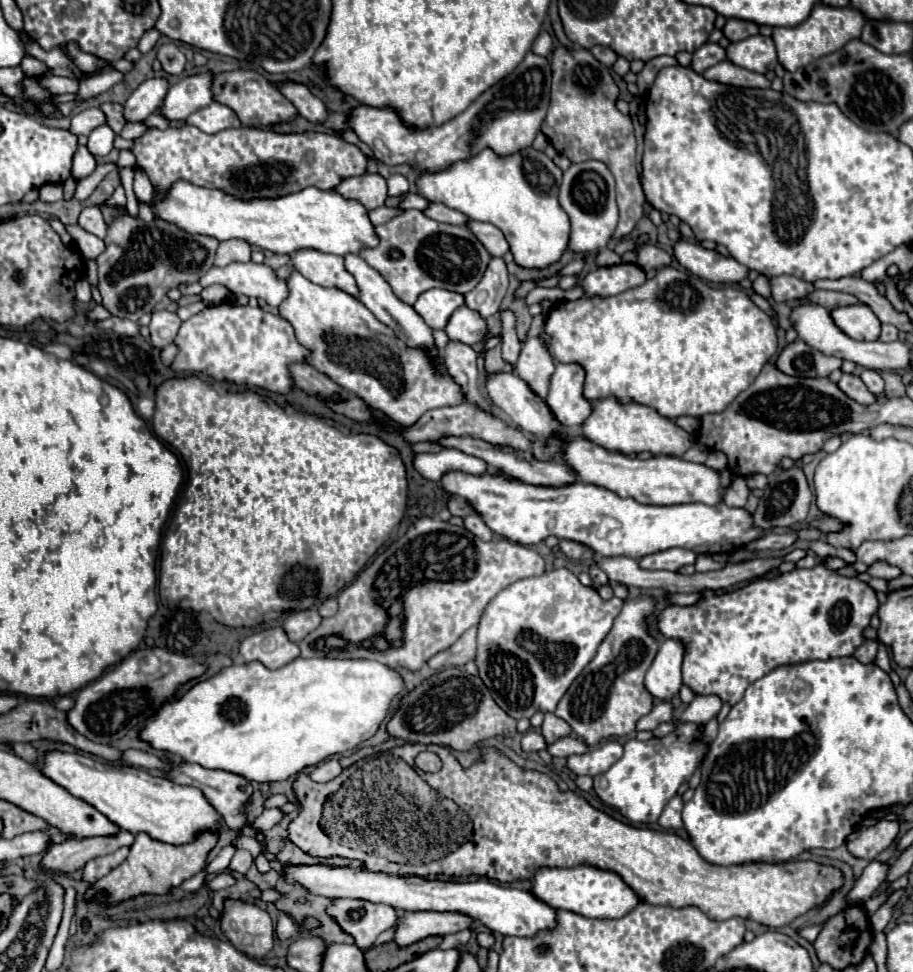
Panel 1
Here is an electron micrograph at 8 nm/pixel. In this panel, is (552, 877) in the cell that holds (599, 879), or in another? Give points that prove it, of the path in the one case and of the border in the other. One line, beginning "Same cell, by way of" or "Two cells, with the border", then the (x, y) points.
Same cell, by way of (590, 891)

